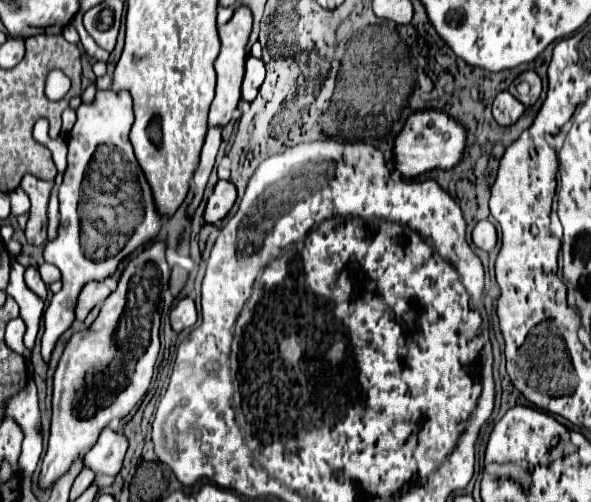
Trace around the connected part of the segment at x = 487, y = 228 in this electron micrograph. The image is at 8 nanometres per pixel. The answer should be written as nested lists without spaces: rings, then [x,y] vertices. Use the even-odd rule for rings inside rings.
[[[480,221],[472,231],[472,241],[474,241],[476,247],[480,247],[480,249],[490,253],[496,247],[496,241],[498,241],[494,225],[490,221]]]

